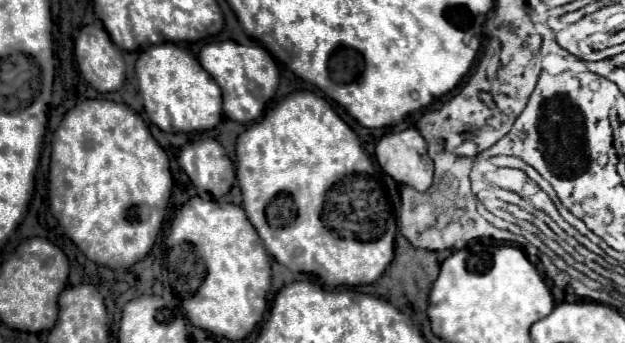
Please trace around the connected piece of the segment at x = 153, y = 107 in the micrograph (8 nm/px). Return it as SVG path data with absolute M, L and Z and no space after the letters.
M161 43L143 51L135 63L135 73L145 111L159 129L169 133L197 133L215 129L223 119L221 87L203 71L195 55L175 43Z

